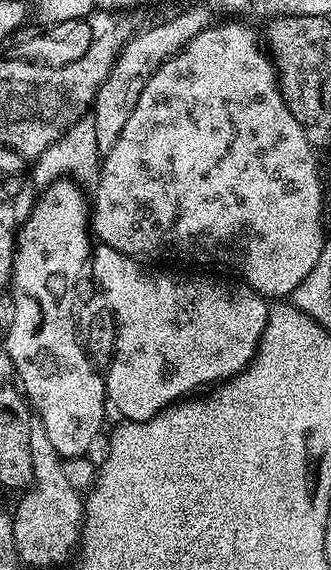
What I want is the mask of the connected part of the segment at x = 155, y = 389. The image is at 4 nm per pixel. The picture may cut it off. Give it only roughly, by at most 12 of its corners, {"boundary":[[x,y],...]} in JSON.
{"boundary":[[90,256],[118,324],[107,402],[137,423],[245,371],[269,300]]}

